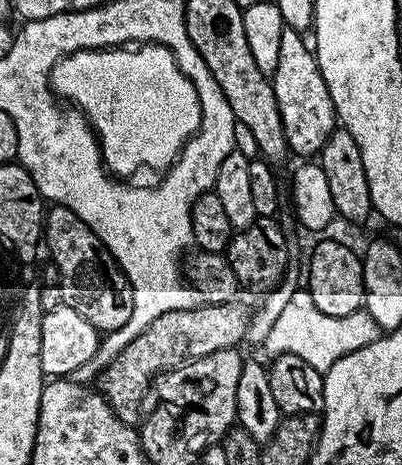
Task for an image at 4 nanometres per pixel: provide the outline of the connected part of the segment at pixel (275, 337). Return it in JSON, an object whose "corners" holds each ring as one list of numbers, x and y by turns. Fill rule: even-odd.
{"corners":[[297,288,289,298,289,303,281,310,280,317,273,322,273,327,263,343,263,350,274,358,282,353,293,353,318,372,326,373,337,358,359,350,363,346,379,340,381,329,373,322,372,316,366,309,354,311,353,314,333,318,322,314,313,303,312,295,305,288]]}

